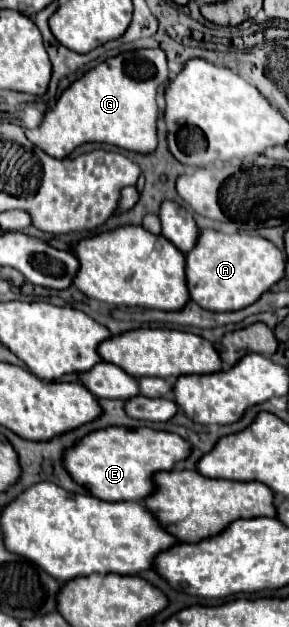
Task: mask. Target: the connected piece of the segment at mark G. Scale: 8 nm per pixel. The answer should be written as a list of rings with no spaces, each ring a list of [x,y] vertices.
[[[160,48],[122,52],[78,78],[56,102],[36,130],[26,130],[32,144],[52,158],[66,158],[86,142],[106,142],[136,154],[152,154],[158,146],[158,90],[168,82],[166,52]]]

